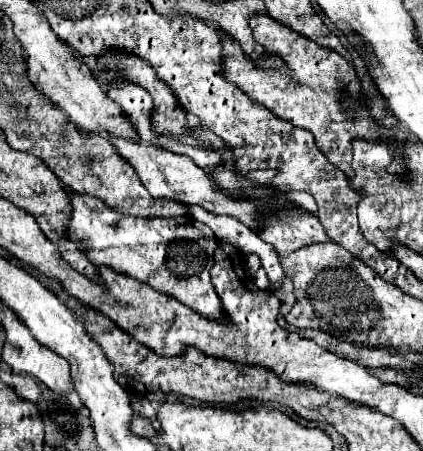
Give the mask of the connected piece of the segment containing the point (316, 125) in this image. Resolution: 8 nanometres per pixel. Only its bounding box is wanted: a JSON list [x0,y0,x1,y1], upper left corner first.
[219,16,389,176]

